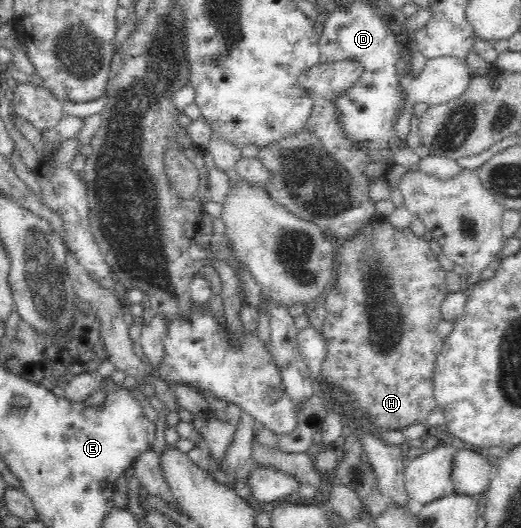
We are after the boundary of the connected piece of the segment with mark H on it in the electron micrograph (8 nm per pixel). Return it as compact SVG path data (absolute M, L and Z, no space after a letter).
M377 214L368 219L353 235L346 237L346 240L342 242L342 246L338 248L338 252L335 253L335 262L334 278L320 300L326 309L326 319L324 320L324 326L322 326L322 333L328 342L326 356L321 366L321 378L330 383L340 384L346 390L353 391L359 399L358 405L361 406L366 418L368 418L368 422L377 429L408 432L414 423L424 423L432 410L438 409L434 395L433 377L437 366L437 357L444 347L445 340L438 337L436 327L442 320L440 311L442 299L449 292L446 284L447 272L442 268L442 264L438 262L438 258L436 258L434 251L430 249L428 241L424 240L424 237L416 236L410 230L410 227L400 230L390 222L388 216L382 218Z

